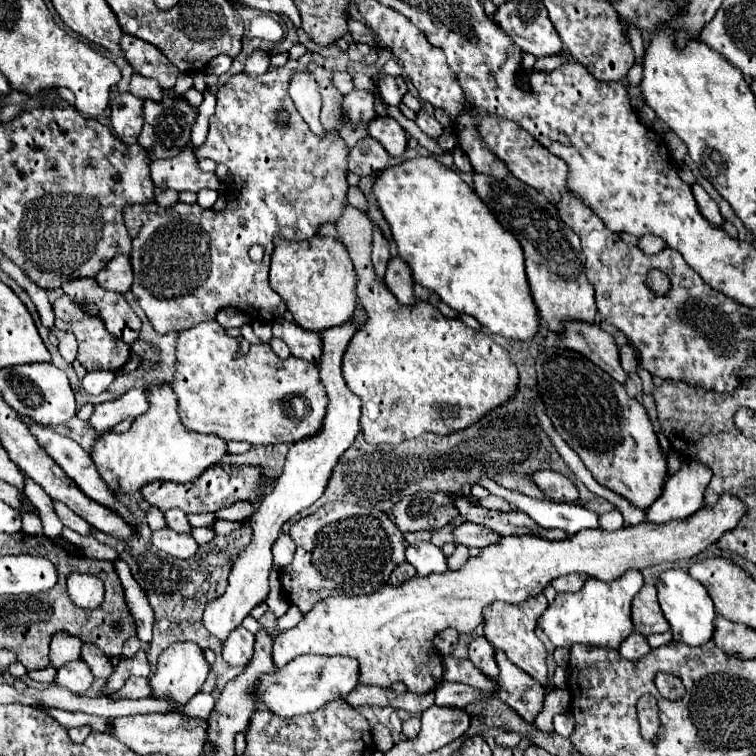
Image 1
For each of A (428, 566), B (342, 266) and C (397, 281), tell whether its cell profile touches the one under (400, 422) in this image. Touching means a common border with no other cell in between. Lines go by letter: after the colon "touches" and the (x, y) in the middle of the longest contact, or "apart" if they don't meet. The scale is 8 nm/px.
A: apart
B: touches (353, 267)
C: touches (395, 296)

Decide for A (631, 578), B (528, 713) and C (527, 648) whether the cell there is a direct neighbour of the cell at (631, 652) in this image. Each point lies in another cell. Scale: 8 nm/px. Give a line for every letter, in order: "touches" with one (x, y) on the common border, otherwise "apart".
A: touches (624, 639)
B: apart
C: apart

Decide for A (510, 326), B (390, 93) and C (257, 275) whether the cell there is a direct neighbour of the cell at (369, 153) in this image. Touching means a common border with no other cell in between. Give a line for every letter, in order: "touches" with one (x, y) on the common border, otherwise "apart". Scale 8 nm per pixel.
A: touches (380, 171)
B: apart
C: touches (347, 160)

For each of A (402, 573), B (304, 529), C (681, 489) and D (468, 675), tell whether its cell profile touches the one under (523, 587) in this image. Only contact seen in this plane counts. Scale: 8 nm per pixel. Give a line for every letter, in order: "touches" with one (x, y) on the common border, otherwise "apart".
A: touches (402, 582)
B: touches (346, 595)
C: touches (674, 520)
D: touches (442, 668)

